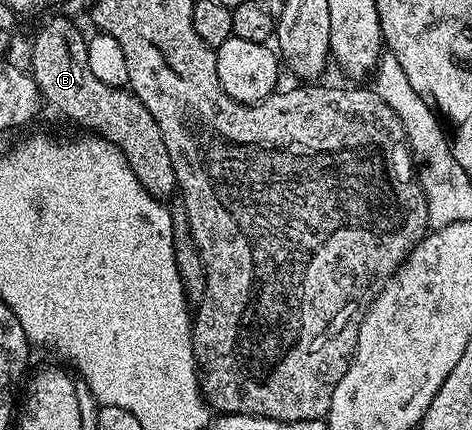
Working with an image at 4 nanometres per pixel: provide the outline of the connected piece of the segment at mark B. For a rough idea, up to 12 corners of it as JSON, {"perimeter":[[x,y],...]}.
{"perimeter":[[70,19],[43,23],[27,66],[42,99],[119,147],[152,198],[175,168],[132,92],[91,72]]}

